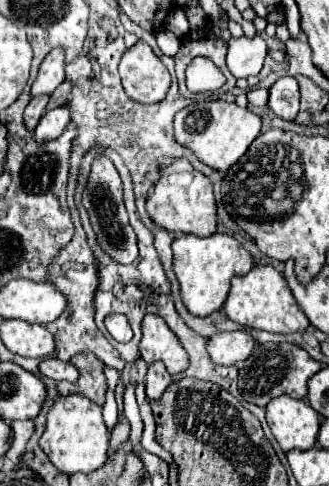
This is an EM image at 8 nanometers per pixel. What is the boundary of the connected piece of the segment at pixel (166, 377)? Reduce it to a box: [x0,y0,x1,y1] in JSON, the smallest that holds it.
[146,362,172,400]

